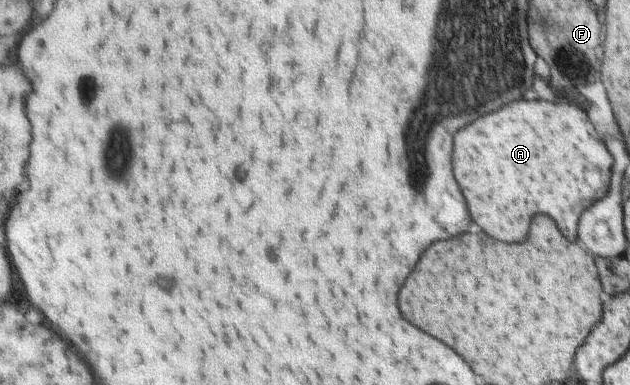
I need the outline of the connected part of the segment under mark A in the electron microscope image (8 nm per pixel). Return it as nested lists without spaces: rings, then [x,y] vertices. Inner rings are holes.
[[[563,98],[557,103],[515,101],[503,107],[501,113],[485,115],[459,131],[455,143],[457,163],[453,165],[457,181],[469,199],[473,221],[501,241],[525,241],[537,213],[557,219],[565,237],[577,241],[581,215],[604,198],[610,188],[612,153],[599,139],[588,110],[583,111]],[[489,203],[501,209],[485,211]]]

